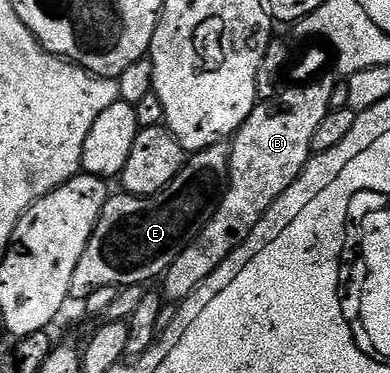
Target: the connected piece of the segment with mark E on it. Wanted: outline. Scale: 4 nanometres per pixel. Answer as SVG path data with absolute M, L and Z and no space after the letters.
M221 142L214 146L206 146L201 152L191 153L186 160L186 170L181 172L153 196L129 196L127 194L109 195L104 209L100 211L98 222L90 234L90 242L86 242L86 250L82 250L82 258L78 258L78 267L74 270L74 278L70 278L69 297L73 301L82 302L94 294L94 290L102 290L102 286L129 288L135 284L147 285L147 280L163 277L168 268L186 250L189 240L198 238L198 234L210 222L210 218L218 210L224 191L228 188L230 178L230 148Z

